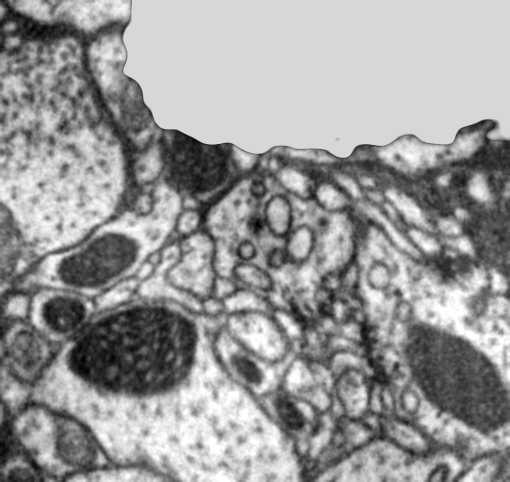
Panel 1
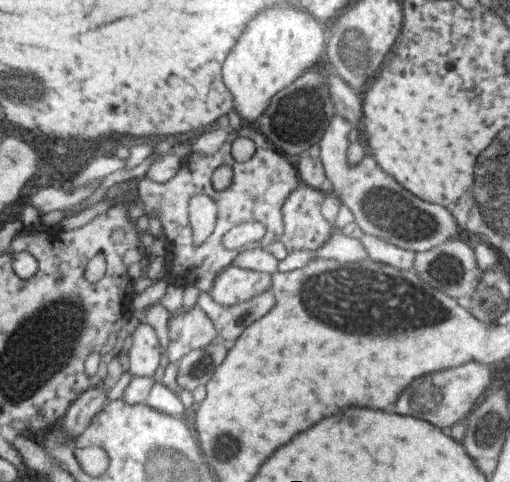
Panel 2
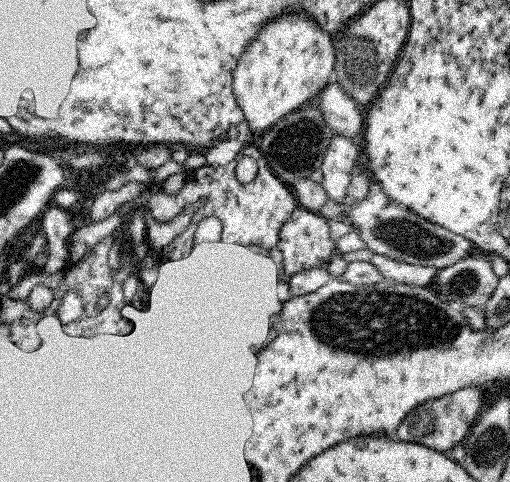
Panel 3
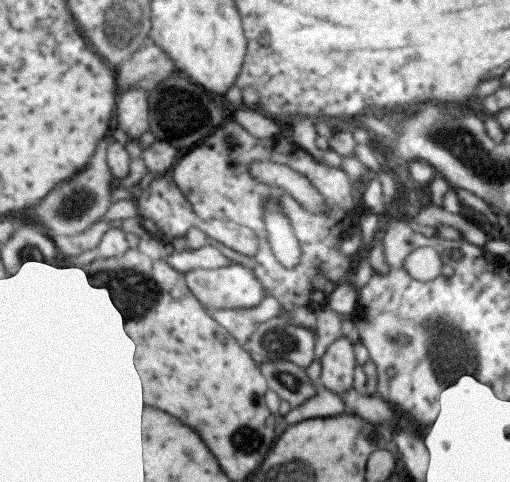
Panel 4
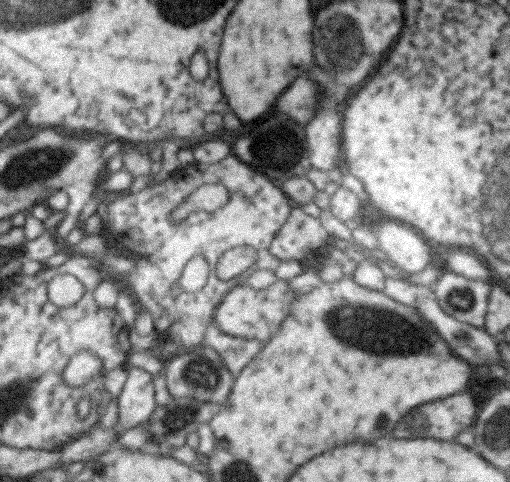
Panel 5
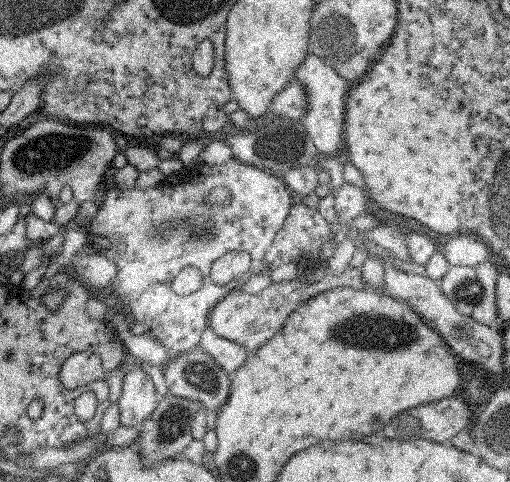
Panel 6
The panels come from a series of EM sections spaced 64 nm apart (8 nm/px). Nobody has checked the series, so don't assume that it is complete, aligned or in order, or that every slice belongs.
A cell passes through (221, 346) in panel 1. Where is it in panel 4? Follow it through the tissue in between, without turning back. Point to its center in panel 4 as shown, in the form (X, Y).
(237, 323)

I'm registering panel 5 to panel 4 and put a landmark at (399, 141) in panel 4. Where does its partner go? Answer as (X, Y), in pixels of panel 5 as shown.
(78, 173)

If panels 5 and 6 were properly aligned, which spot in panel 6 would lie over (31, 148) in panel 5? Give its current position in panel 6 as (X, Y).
(35, 142)

